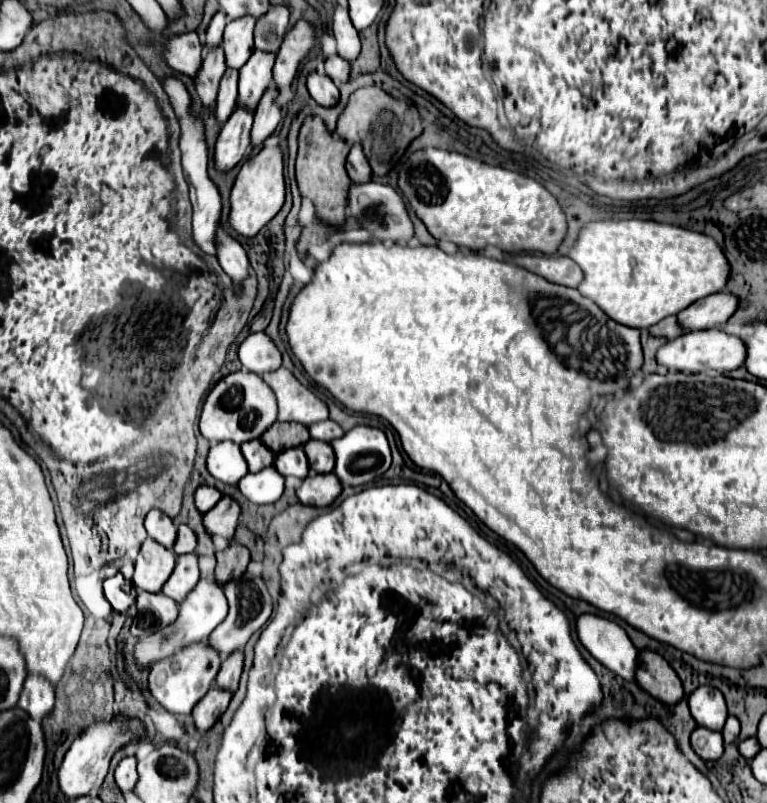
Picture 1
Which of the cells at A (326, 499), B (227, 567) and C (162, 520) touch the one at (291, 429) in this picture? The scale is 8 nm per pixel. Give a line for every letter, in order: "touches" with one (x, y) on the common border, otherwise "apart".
A: apart
B: apart
C: apart

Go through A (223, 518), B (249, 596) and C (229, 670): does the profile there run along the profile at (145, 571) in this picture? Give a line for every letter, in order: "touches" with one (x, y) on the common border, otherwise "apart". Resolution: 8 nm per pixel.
A: apart
B: apart
C: apart

